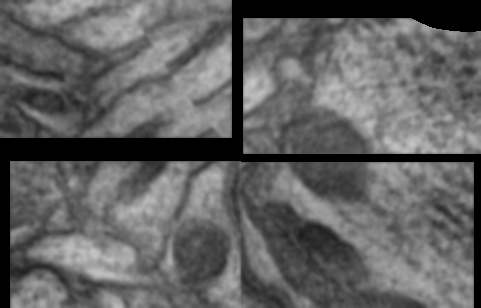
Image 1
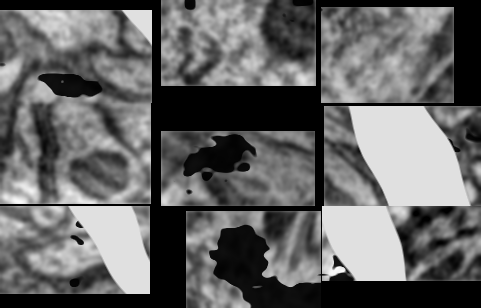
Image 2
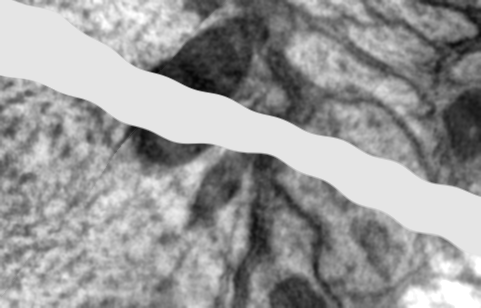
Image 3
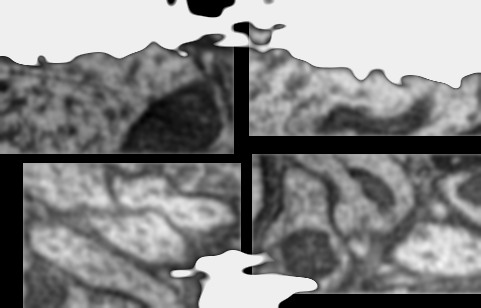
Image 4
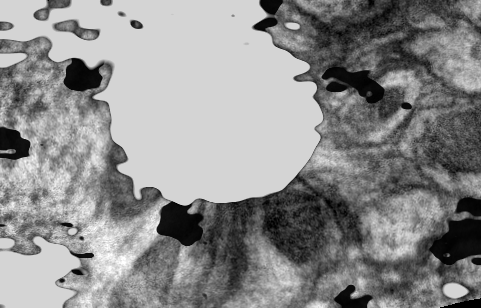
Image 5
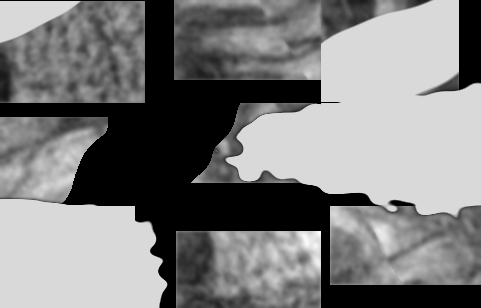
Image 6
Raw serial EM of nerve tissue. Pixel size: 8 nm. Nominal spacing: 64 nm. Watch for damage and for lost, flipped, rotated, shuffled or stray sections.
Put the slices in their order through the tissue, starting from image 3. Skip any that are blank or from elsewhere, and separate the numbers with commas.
3, 4, 2, 1, 6, 5

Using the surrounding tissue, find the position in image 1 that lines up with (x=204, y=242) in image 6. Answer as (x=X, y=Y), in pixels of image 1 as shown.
(x=345, y=133)

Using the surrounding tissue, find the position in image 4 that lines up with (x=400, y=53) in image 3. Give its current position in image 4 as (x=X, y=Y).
(x=168, y=254)

